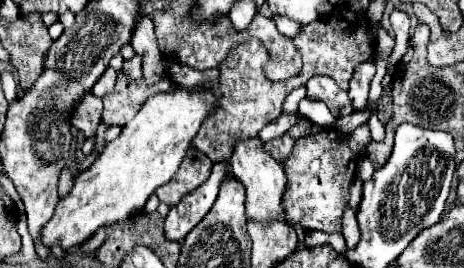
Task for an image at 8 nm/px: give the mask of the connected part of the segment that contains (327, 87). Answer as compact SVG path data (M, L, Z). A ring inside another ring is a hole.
M313 76L307 82L307 98L309 100L319 100L325 102L327 108L331 108L331 114L335 118L339 116L347 116L353 114L353 106L349 102L349 96L345 90L341 90L335 80L327 78L327 76Z

